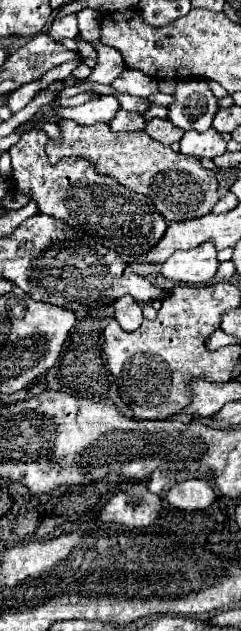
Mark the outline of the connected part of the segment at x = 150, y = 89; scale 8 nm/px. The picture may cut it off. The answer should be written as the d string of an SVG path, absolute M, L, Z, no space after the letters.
M126 68L110 86L118 92L128 92L130 95L148 98L158 92L158 80L142 74L140 70Z

